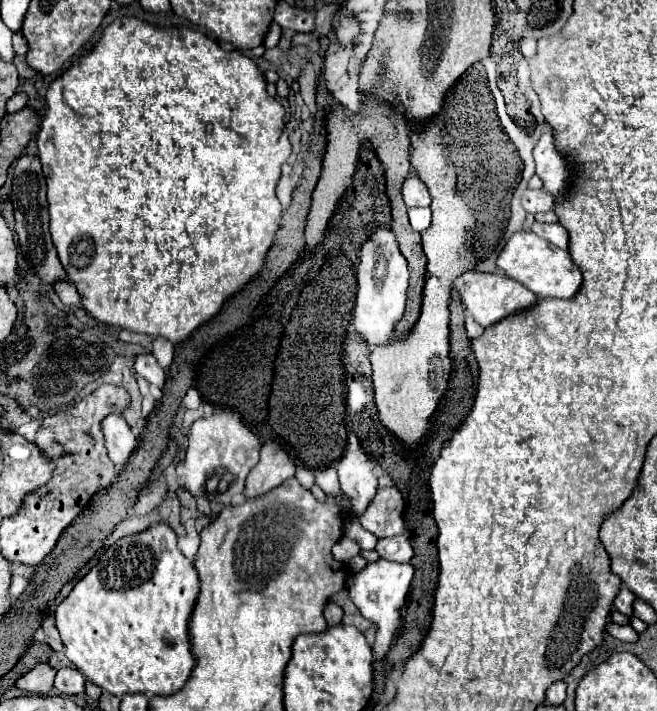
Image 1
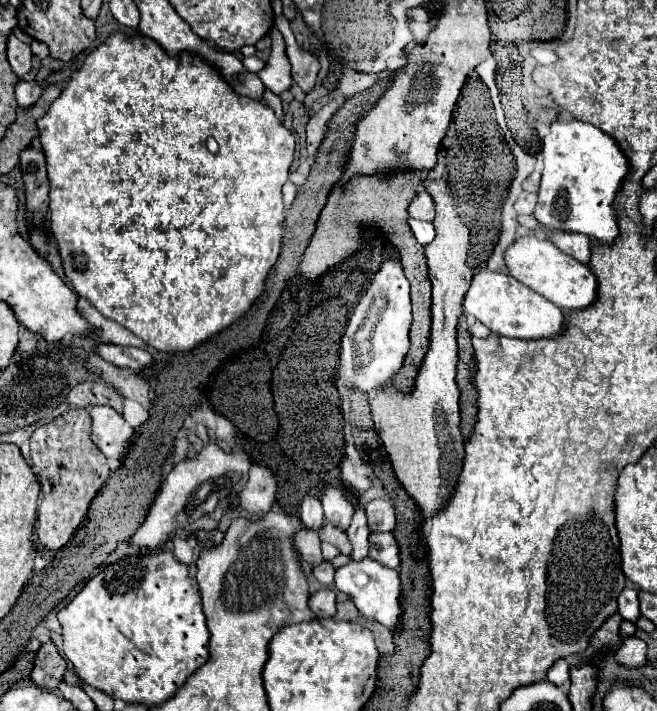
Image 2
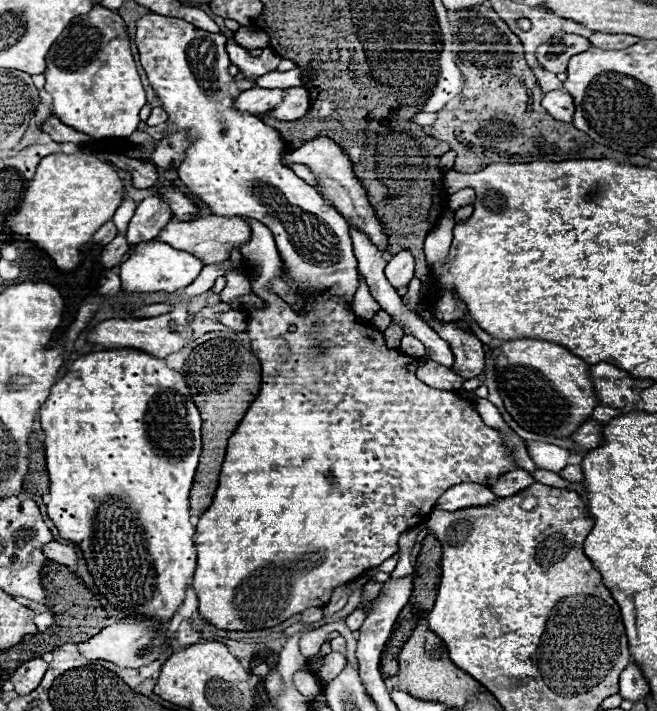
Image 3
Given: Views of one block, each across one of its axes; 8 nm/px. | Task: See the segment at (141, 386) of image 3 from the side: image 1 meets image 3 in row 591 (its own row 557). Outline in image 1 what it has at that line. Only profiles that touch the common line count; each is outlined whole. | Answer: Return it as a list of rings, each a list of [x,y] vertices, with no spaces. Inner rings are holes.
[[[158,522],[144,532],[124,536],[100,554],[98,564],[90,568],[90,572],[56,606],[56,628],[64,642],[64,654],[90,682],[110,694],[174,694],[186,684],[194,668],[194,656],[188,642],[188,618],[198,588],[198,572],[192,560],[176,548],[176,534],[168,524]]]

